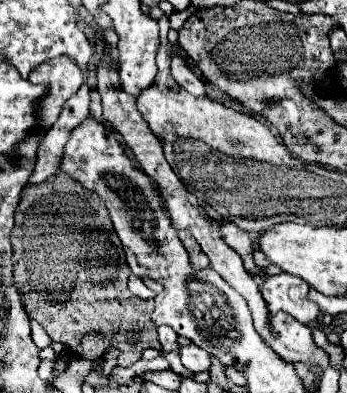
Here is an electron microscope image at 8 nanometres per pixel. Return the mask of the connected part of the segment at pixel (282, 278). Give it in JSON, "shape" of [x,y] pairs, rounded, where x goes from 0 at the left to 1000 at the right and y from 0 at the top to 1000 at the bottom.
{"shape":[[[807,695],[807,700],[767,705],[749,730],[749,746],[755,746],[761,766],[772,771],[778,796],[824,791],[865,822],[893,827],[916,812],[916,776],[905,781],[899,771],[882,766],[888,735],[893,735],[893,725],[882,715],[870,715],[847,700],[830,700],[830,695]]]}

